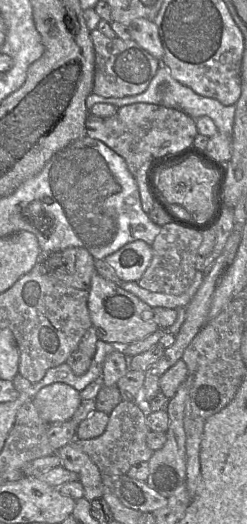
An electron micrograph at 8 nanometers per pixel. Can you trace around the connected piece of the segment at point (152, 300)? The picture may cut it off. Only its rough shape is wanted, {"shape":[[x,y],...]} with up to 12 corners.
{"shape":[[196,270],[190,287],[179,295],[150,292],[137,282],[118,286],[151,308],[186,308],[201,285]]}

